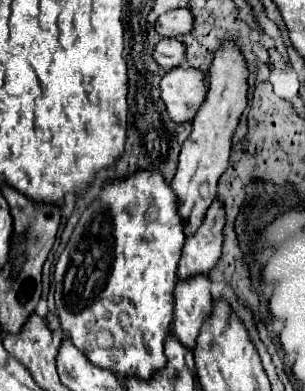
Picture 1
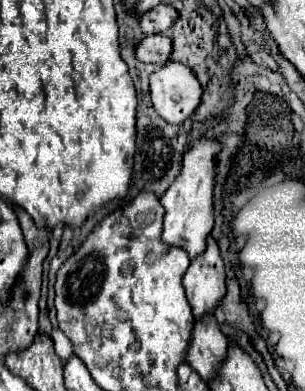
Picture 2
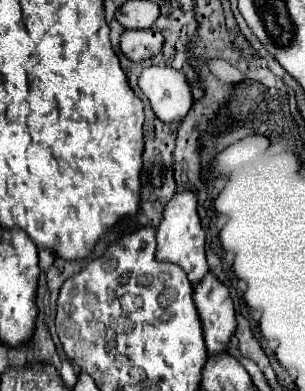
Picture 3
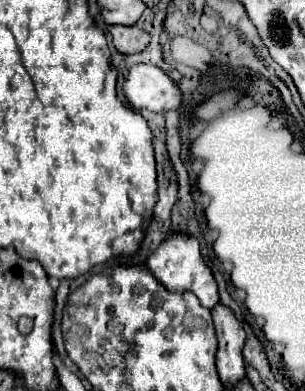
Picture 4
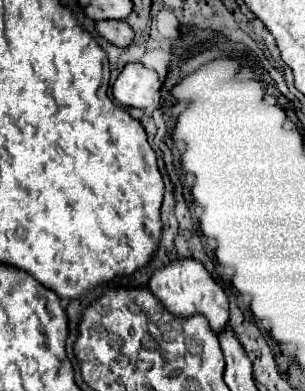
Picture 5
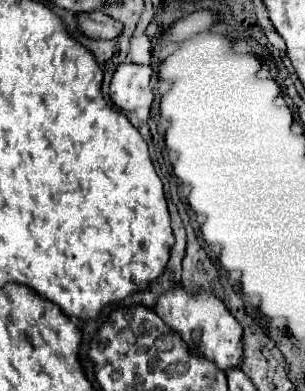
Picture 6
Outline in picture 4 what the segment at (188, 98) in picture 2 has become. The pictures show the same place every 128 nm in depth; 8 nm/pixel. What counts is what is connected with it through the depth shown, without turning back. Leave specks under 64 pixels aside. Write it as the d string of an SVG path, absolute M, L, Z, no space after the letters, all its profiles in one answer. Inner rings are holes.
M148 64L130 68L122 92L134 108L148 108L152 112L176 110L182 102L176 84L160 68Z

